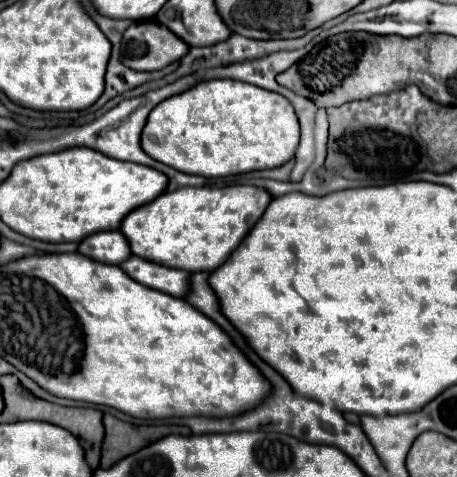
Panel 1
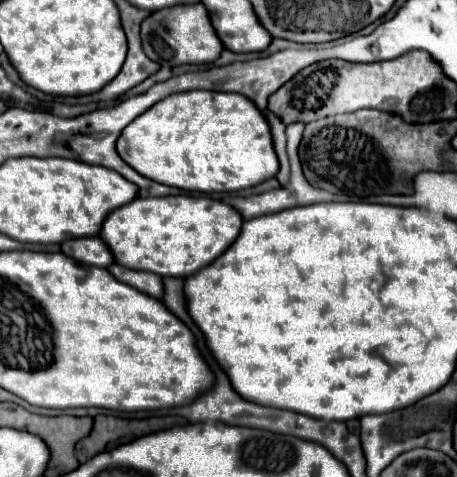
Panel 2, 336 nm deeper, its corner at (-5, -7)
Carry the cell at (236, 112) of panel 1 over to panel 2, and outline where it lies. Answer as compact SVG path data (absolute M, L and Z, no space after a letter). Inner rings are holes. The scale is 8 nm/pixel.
M174 93L136 117L122 131L116 149L140 175L200 193L248 189L280 171L264 113L240 93Z

